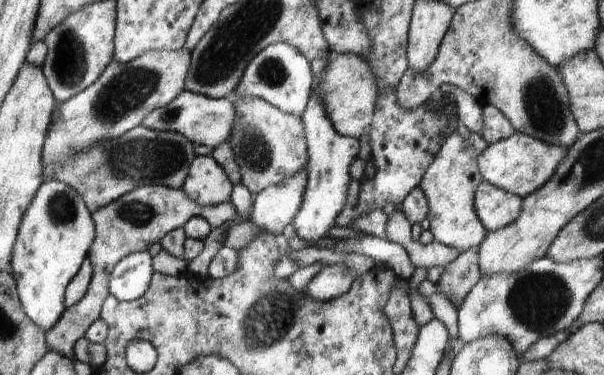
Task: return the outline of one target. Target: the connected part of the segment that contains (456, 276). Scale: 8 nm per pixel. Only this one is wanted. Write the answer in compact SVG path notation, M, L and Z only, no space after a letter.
M475 247L459 254L453 262L447 264L436 284L447 299L459 308L481 278L478 268L478 248Z

